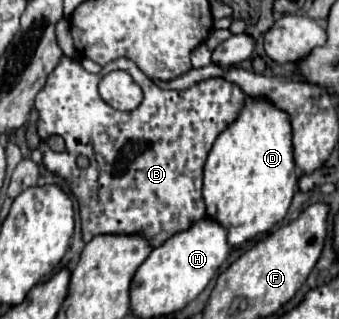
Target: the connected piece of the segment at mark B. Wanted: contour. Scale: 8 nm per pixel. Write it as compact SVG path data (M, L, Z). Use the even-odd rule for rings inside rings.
M62 57L50 73L46 87L36 97L36 109L40 113L38 135L42 139L40 151L44 153L46 169L64 177L80 203L84 241L100 233L142 233L152 247L158 247L202 219L206 215L206 203L202 199L204 161L218 133L238 115L244 99L242 89L224 77L204 79L184 91L174 91L160 89L126 57L104 65L102 73L96 75L88 73L78 61ZM114 69L138 75L144 101L136 111L114 111L98 95L96 85L100 77ZM130 129L144 133L132 135ZM52 135L64 137L64 153L54 153L48 147L46 139ZM80 155L88 157L88 167L76 165Z

